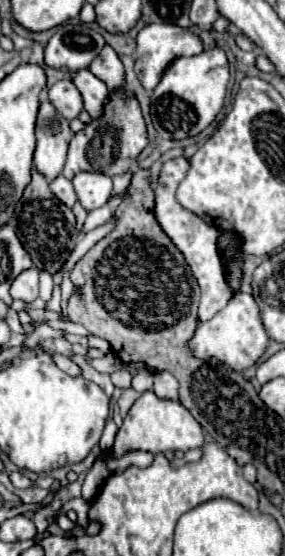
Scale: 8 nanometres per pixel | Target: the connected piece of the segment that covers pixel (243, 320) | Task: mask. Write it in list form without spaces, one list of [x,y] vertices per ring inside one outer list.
[[[236,292],[234,298],[208,322],[200,322],[194,338],[190,340],[190,350],[196,354],[196,358],[218,358],[228,368],[242,372],[250,368],[266,350],[268,346],[268,334],[260,322],[258,306],[252,294]]]

